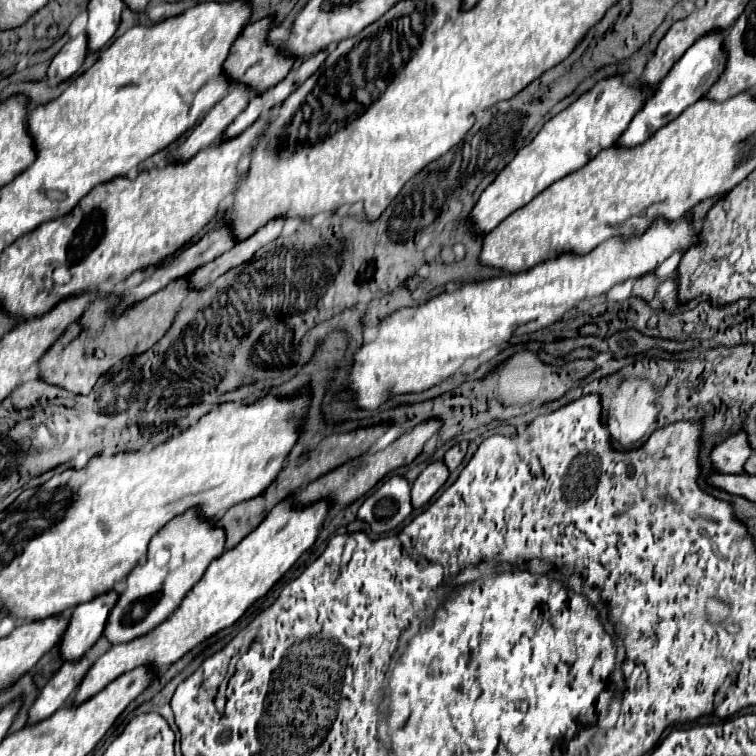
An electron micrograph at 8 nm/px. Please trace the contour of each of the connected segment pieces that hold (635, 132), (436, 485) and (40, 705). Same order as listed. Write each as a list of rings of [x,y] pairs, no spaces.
[[[713,32],[713,34],[697,40],[697,44],[693,44],[693,48],[689,48],[689,52],[685,52],[685,56],[671,68],[669,76],[665,76],[665,80],[655,88],[653,96],[645,102],[643,110],[639,110],[633,116],[627,130],[617,140],[619,148],[633,148],[633,146],[643,144],[659,128],[663,128],[665,124],[675,120],[685,108],[689,108],[691,104],[695,104],[697,100],[701,100],[705,96],[705,92],[715,84],[715,80],[719,78],[719,74],[723,72],[725,62],[727,62],[727,56],[723,52],[721,42],[723,42],[721,34]]]
[[[441,460],[429,464],[413,482],[413,492],[411,492],[413,508],[425,506],[435,496],[435,492],[447,482],[447,478],[449,478],[449,470]]]
[[[81,658],[79,662],[67,662],[63,664],[53,678],[47,682],[47,686],[39,692],[39,696],[35,698],[33,706],[29,708],[29,718],[27,724],[37,724],[45,718],[49,718],[53,712],[57,712],[59,708],[63,708],[71,696],[77,692],[79,682],[83,678],[83,674],[89,670],[89,662],[87,658]]]

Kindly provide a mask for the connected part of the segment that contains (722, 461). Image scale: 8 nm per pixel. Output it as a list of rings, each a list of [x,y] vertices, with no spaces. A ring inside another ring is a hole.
[[[743,432],[729,436],[727,440],[723,440],[721,444],[717,444],[711,454],[711,468],[715,472],[721,474],[741,474],[743,472],[743,464],[747,462],[747,458],[753,454],[751,446],[747,444],[747,436]]]

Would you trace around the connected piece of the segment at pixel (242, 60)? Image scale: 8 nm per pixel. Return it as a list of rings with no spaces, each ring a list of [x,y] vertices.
[[[259,20],[255,24],[249,24],[241,32],[241,36],[233,42],[229,60],[225,60],[225,76],[229,76],[229,80],[233,80],[233,84],[245,84],[247,88],[251,88],[257,94],[279,84],[295,64],[291,56],[283,56],[281,50],[275,50],[275,46],[271,46],[267,42],[269,28],[271,28],[271,20]]]

